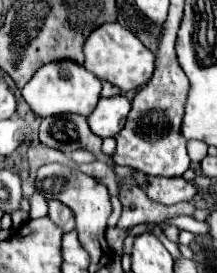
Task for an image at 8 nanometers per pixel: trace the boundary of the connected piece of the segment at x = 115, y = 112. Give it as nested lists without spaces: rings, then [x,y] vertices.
[[[124,93],[114,97],[100,97],[96,109],[88,117],[88,125],[102,139],[114,137],[124,127],[128,111],[130,111],[130,99]]]

